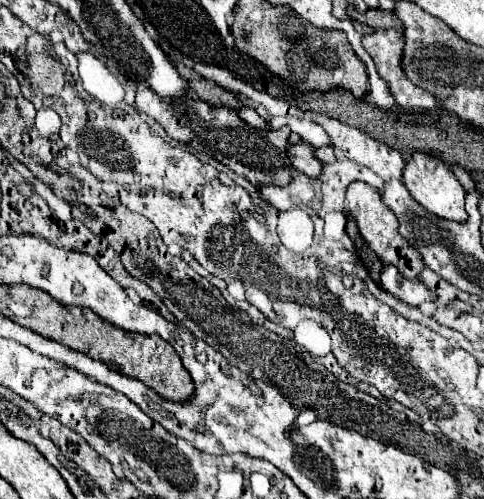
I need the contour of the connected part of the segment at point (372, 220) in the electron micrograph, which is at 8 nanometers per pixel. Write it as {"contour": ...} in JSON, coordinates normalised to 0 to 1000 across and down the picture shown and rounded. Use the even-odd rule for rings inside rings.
{"contour":[[[725,365],[721,377],[717,377],[717,413],[721,413],[721,425],[733,433],[738,441],[738,453],[742,453],[742,465],[746,473],[754,477],[754,485],[762,489],[762,497],[787,517],[791,529],[808,529],[808,533],[820,533],[833,553],[841,553],[845,561],[866,561],[866,549],[882,537],[870,509],[857,505],[857,497],[824,469],[824,457],[820,457],[820,437],[816,429],[791,409],[787,401],[787,385],[779,377],[767,377],[762,369],[750,369],[750,365]]]}

